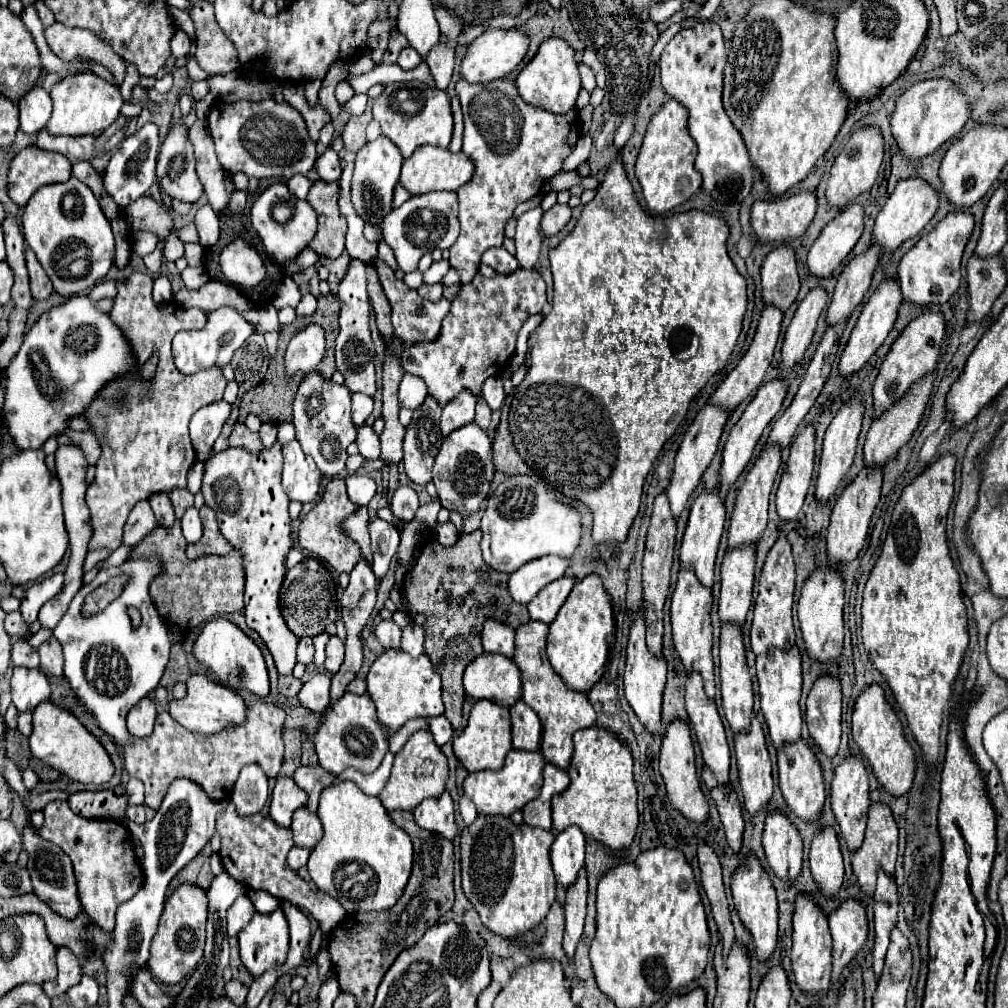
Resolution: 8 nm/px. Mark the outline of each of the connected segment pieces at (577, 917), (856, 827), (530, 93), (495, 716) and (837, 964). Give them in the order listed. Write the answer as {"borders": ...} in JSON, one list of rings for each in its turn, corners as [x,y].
{"borders":[[[[583,869],[579,881],[575,881],[571,889],[567,889],[565,935],[563,935],[563,949],[567,957],[575,957],[575,947],[583,935],[585,907],[587,907],[587,879],[585,879],[585,869]]],[[[847,757],[835,769],[835,777],[833,777],[833,783],[831,783],[831,809],[833,809],[833,815],[835,815],[835,819],[839,823],[841,837],[845,839],[849,853],[857,853],[859,847],[863,845],[869,805],[871,805],[871,799],[869,799],[869,777],[867,777],[867,771],[865,771],[865,763],[863,763],[863,759]]],[[[555,37],[545,39],[539,45],[539,51],[535,53],[535,57],[517,75],[515,85],[527,105],[533,105],[551,113],[567,113],[569,109],[575,107],[575,99],[581,89],[575,51],[563,39],[555,39]]],[[[481,699],[473,705],[471,715],[469,715],[469,723],[463,729],[463,733],[453,739],[453,751],[457,755],[457,759],[465,765],[467,771],[483,771],[483,769],[491,769],[497,771],[507,753],[511,751],[511,713],[509,707],[501,707],[493,701]]],[[[845,901],[829,915],[833,937],[833,985],[839,983],[843,969],[855,959],[867,941],[865,909],[857,901]]]]}

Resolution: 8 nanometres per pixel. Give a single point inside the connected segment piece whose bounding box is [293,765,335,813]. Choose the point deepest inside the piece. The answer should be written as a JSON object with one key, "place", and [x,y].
{"place":[311,779]}

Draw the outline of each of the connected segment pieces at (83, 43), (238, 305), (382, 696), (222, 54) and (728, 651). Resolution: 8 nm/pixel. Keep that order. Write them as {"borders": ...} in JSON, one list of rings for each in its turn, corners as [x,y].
{"borders":[[[[55,21],[53,25],[45,27],[45,39],[47,39],[51,51],[59,59],[71,61],[75,57],[85,55],[87,59],[93,59],[95,63],[101,63],[103,67],[107,67],[115,75],[117,85],[123,83],[123,75],[125,75],[123,59],[119,55],[115,55],[109,45],[103,45],[103,41],[99,37],[95,37],[95,33]]],[[[207,281],[203,287],[193,289],[193,291],[183,287],[179,293],[175,293],[175,299],[179,305],[187,309],[197,307],[197,309],[203,309],[205,313],[211,313],[223,305],[233,307],[239,313],[251,311],[249,301],[235,287],[229,287],[221,281]]],[[[385,649],[371,665],[366,676],[367,693],[375,701],[377,719],[391,733],[399,731],[399,727],[415,717],[437,717],[443,713],[441,701],[441,679],[435,673],[429,657],[425,653],[415,661],[401,649]]],[[[195,1],[191,3],[189,15],[195,23],[195,59],[199,67],[209,75],[235,71],[235,47],[231,45],[231,39],[219,29],[213,15],[213,5],[207,1]]],[[[723,625],[721,627],[721,699],[723,699],[723,711],[725,717],[733,729],[733,733],[745,733],[751,727],[751,713],[753,713],[753,687],[751,687],[751,675],[745,661],[745,647],[743,647],[743,635],[739,627]]]]}

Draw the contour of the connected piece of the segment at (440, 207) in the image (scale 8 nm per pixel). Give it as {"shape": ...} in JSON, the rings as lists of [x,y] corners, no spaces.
{"shape":[[[433,191],[421,199],[409,199],[399,209],[391,211],[383,223],[383,239],[393,249],[399,269],[409,273],[417,269],[419,259],[433,249],[449,249],[459,235],[457,221],[457,197],[453,191]]]}

